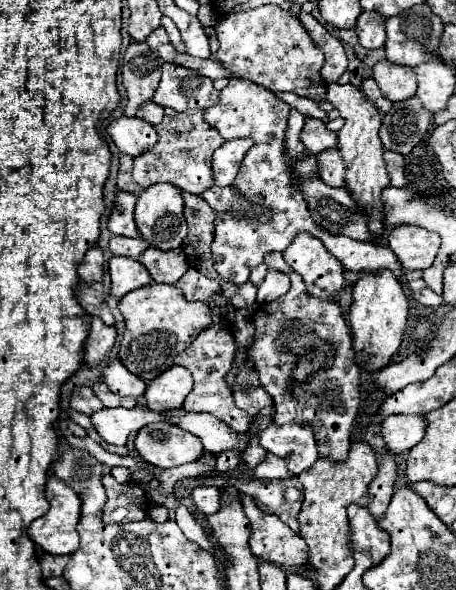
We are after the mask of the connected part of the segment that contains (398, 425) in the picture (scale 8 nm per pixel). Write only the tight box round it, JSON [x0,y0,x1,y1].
[382,415,424,453]

